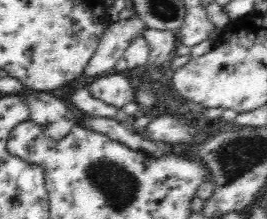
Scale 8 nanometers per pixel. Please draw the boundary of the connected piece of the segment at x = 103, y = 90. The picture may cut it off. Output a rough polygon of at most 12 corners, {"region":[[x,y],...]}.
{"region":[[107,73],[89,86],[95,99],[121,108],[136,101],[127,76]]}

